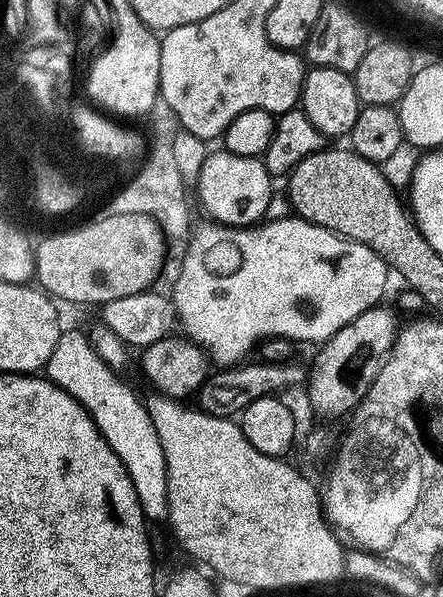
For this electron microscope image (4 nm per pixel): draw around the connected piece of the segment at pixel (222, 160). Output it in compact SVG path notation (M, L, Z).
M226 150L213 151L202 166L198 199L204 203L215 223L226 228L250 228L265 219L267 207L274 195L274 177L260 158L242 158Z

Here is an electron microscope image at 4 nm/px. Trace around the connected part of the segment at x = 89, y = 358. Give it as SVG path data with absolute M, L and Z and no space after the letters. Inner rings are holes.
M78 330L63 331L48 363L46 374L49 380L66 390L92 415L96 427L127 468L145 519L151 523L169 521L169 472L166 470L166 454L158 430L150 418L147 405L120 379L112 368L98 358L91 337Z

